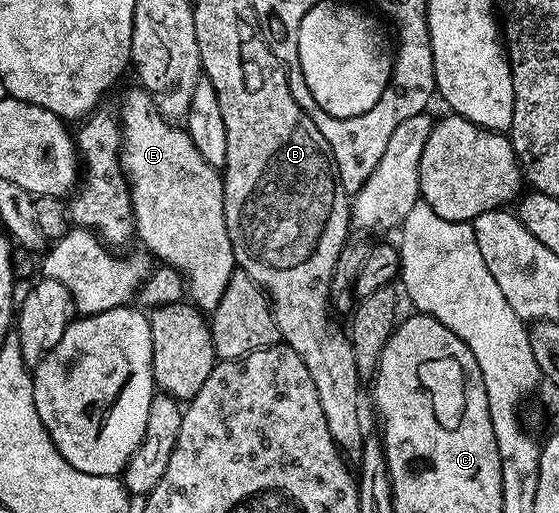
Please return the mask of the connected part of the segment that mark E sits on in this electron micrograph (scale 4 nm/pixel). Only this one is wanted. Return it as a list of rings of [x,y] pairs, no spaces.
[[[133,86],[124,96],[118,107],[122,143],[120,146],[120,165],[132,191],[132,216],[136,220],[135,235],[140,236],[143,251],[155,258],[161,265],[170,267],[184,277],[186,296],[201,312],[211,314],[216,309],[226,282],[238,265],[226,230],[224,213],[223,175],[202,154],[190,138],[190,134],[179,123],[167,120],[156,109],[150,94],[139,86]]]

